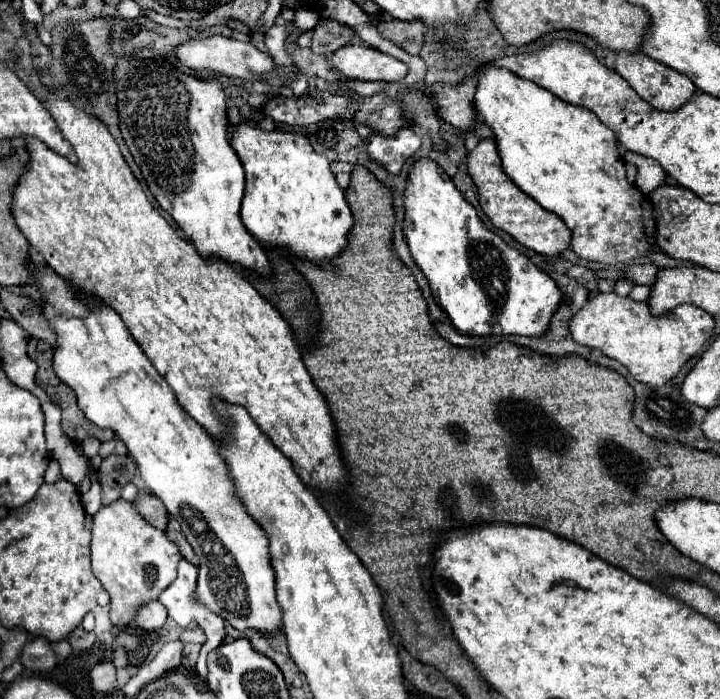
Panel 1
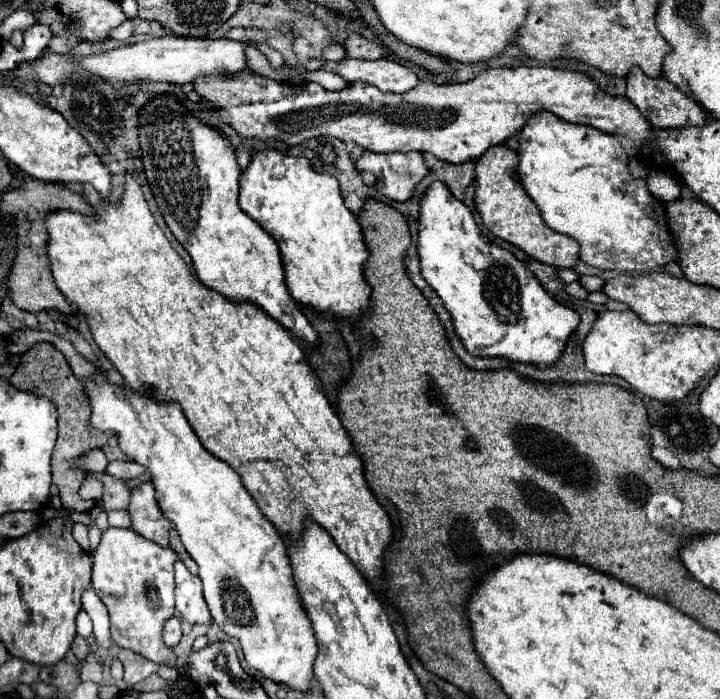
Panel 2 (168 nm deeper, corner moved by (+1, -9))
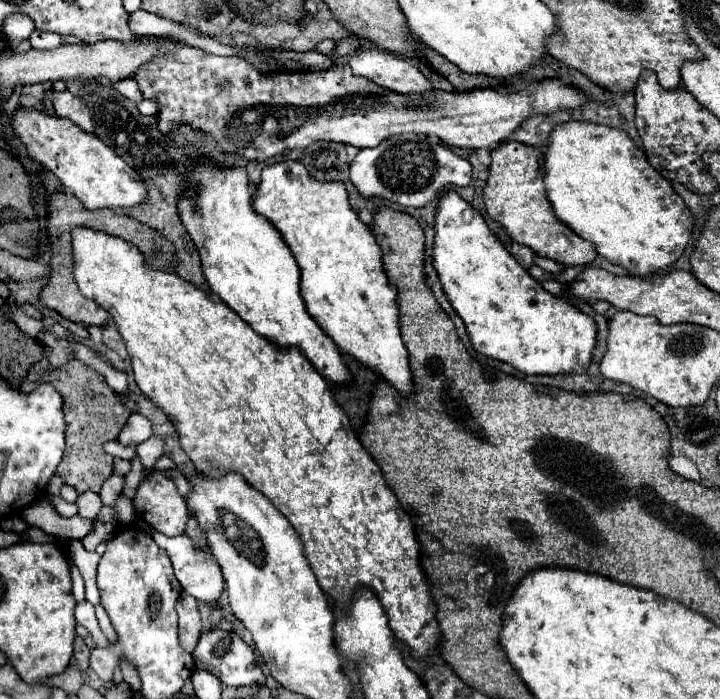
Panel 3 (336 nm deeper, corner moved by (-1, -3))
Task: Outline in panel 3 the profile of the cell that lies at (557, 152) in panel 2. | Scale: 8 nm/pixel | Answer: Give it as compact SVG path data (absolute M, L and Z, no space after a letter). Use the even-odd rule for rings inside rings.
M569 122L561 124L551 132L545 154L545 186L547 196L553 204L557 218L567 224L575 234L595 244L597 254L625 268L637 278L659 276L661 270L675 264L683 254L685 246L693 234L693 214L685 206L683 198L671 188L647 160L643 150L639 150L633 140L617 128L603 128L599 124Z

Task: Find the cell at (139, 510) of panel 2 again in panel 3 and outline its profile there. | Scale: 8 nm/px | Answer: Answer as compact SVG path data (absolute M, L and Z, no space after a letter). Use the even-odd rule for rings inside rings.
M155 470L145 476L133 498L135 512L145 520L153 530L163 532L165 536L177 536L185 532L189 520L187 502L177 492L175 482L167 472Z

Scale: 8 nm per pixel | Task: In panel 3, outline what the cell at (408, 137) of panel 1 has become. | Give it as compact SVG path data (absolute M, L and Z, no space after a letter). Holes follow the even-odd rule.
M399 134L389 136L375 148L359 150L351 162L351 182L365 198L385 198L405 208L421 208L449 186L469 186L471 164L441 144L437 136Z

